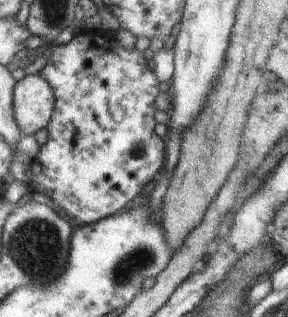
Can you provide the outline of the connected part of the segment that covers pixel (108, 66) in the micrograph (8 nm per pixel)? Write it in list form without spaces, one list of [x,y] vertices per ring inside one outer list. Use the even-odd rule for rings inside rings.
[[[85,30],[85,32],[74,35],[73,38],[63,45],[50,46],[45,56],[40,60],[38,74],[50,85],[55,98],[54,112],[47,124],[48,140],[38,151],[35,163],[29,165],[29,182],[27,186],[30,192],[42,193],[48,196],[55,206],[60,208],[62,218],[66,219],[71,226],[75,224],[87,224],[98,222],[103,218],[108,218],[116,212],[121,211],[128,206],[128,202],[132,202],[136,197],[141,196],[141,190],[156,176],[156,173],[166,159],[166,144],[162,141],[154,131],[154,112],[155,100],[160,92],[158,90],[159,81],[156,79],[155,72],[148,67],[148,61],[144,57],[143,52],[138,51],[135,47],[126,48],[118,42],[116,33],[101,30]]]

